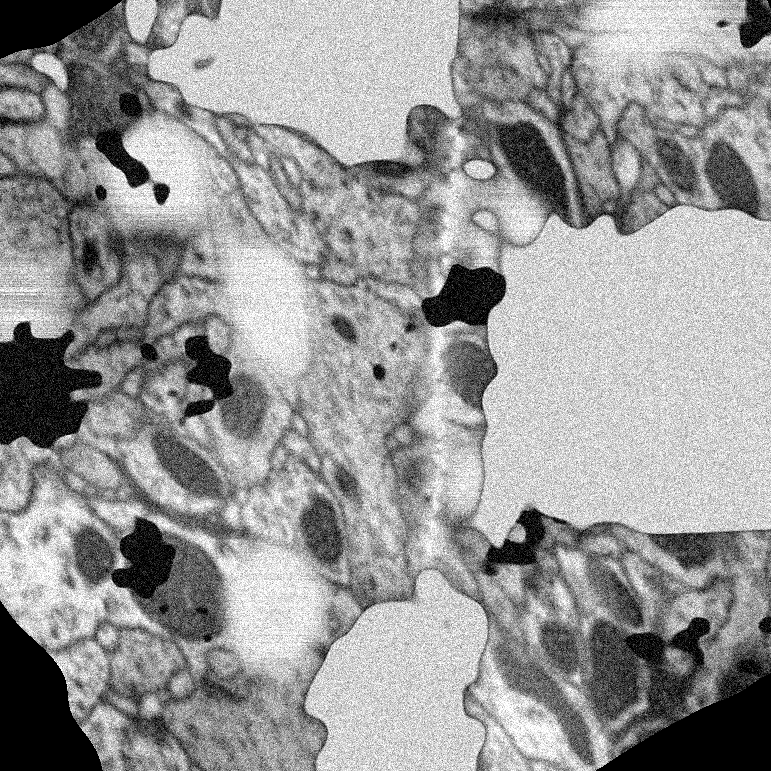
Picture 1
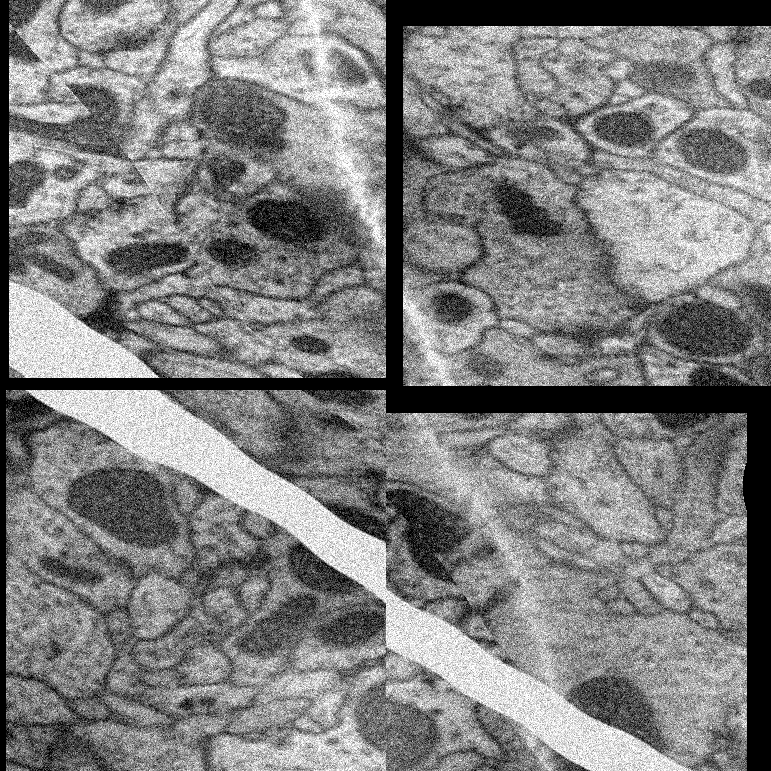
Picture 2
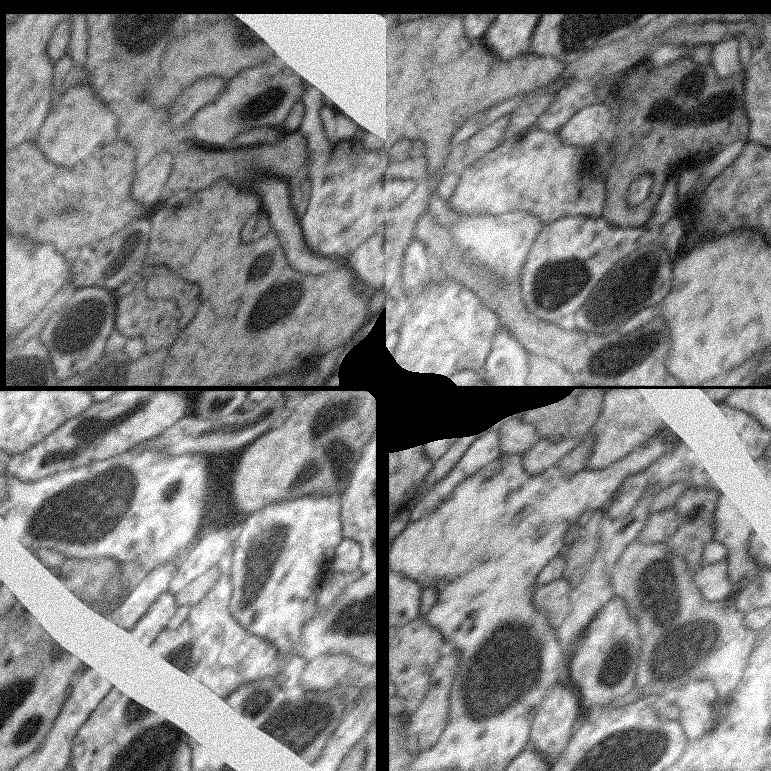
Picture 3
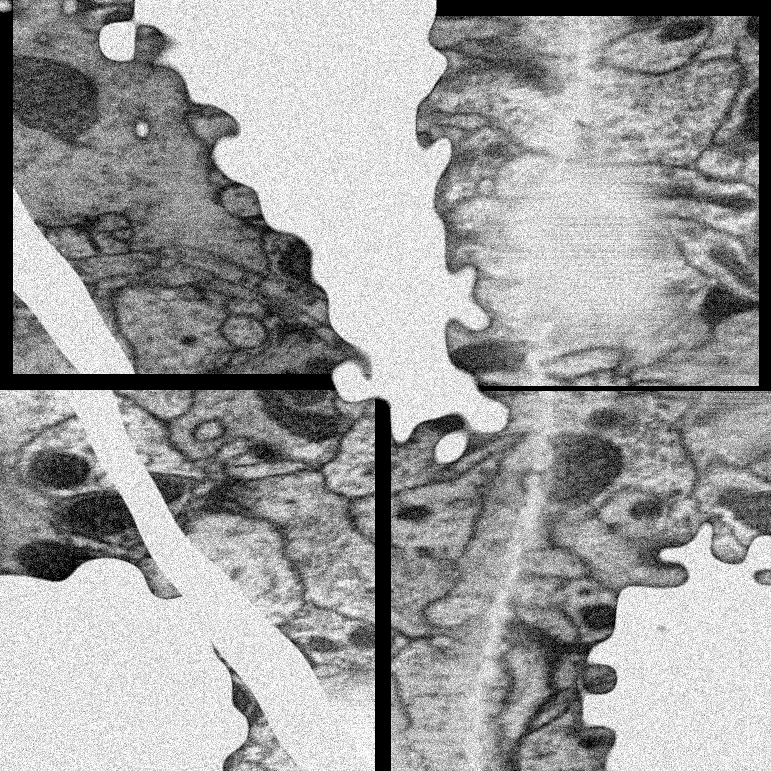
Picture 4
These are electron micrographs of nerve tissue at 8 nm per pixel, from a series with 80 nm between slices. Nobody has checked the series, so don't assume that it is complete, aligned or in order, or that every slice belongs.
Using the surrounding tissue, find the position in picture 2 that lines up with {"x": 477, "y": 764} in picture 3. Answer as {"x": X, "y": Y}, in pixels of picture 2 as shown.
{"x": 467, "y": 707}

